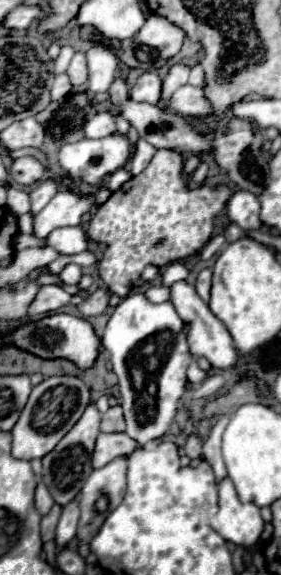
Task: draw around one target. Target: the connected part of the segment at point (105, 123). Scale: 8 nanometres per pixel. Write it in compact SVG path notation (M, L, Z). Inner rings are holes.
M105 111L95 113L83 125L83 129L85 129L85 137L89 137L89 139L101 139L101 137L107 137L107 135L111 135L111 133L117 131L113 117L109 113L105 113Z

